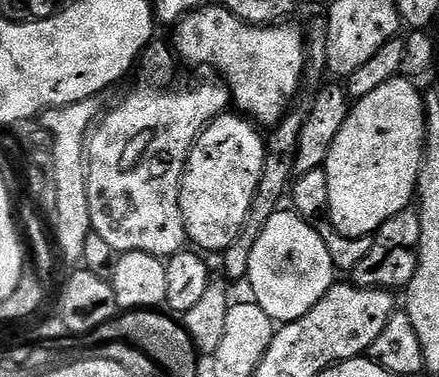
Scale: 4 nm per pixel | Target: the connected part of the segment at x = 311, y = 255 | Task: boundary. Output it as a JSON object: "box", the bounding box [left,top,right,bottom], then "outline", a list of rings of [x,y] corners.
{"box":[245,211,337,323],"outline":[[[294,211],[274,213],[265,223],[253,255],[249,255],[249,271],[245,278],[251,284],[250,296],[255,304],[276,323],[301,319],[337,281],[337,270],[329,255],[329,247],[317,231]]]}

